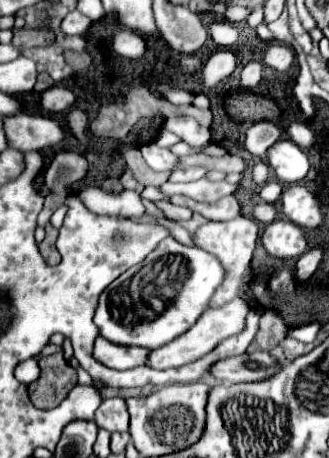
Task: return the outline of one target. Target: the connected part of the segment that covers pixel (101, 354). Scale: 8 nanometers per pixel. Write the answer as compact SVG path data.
M96 337L94 341L94 359L110 369L134 369L146 363L148 349L142 347L122 347L114 345L102 337Z

